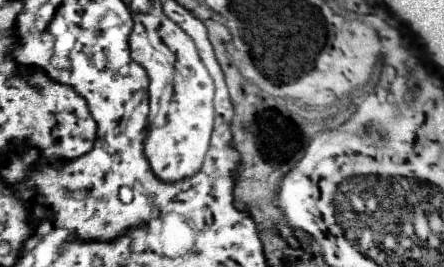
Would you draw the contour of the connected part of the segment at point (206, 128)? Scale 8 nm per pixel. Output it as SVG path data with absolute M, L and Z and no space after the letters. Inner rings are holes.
M167 19L165 29L159 29L159 39L173 51L173 59L163 53L163 59L155 59L143 43L143 69L147 77L157 85L157 151L151 151L151 171L165 183L193 177L201 165L209 147L213 129L213 79L203 67L191 39ZM147 55L155 67L147 67Z

